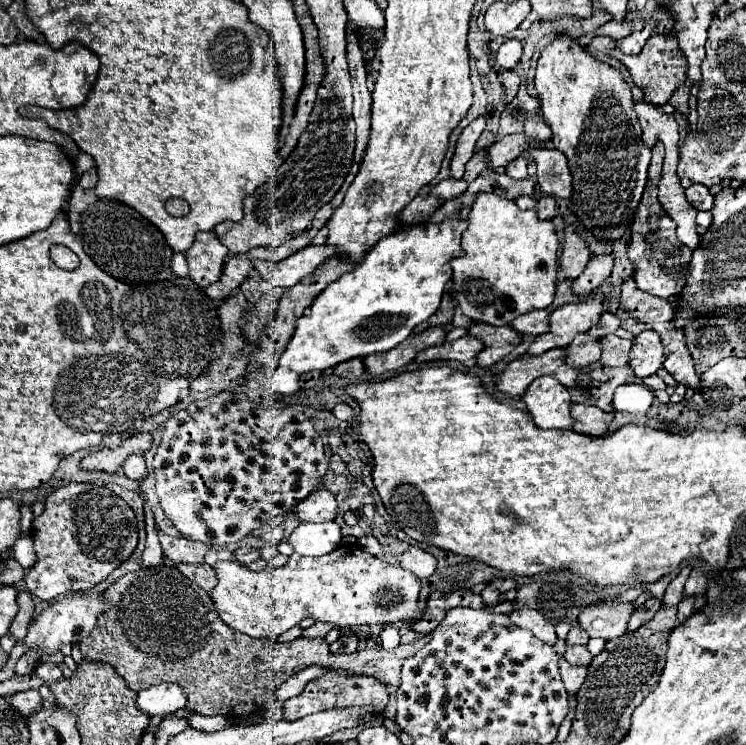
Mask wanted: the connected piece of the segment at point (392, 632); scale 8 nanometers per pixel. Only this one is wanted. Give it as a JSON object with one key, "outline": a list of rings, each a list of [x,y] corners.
{"outline":[[[387,625],[381,631],[381,645],[383,645],[383,649],[393,649],[393,647],[399,645],[399,631],[397,631],[397,627]]]}

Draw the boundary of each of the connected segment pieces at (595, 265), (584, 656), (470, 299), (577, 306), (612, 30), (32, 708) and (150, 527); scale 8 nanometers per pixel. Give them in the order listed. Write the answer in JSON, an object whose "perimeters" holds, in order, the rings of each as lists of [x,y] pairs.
{"perimeters":[[[[595,255],[587,263],[585,271],[573,281],[573,293],[575,295],[591,295],[597,291],[597,287],[611,275],[613,269],[613,257],[611,255]]],[[[567,645],[565,655],[563,655],[571,665],[589,665],[593,655],[587,651],[587,647],[581,645]]],[[[479,193],[471,207],[469,227],[463,233],[461,245],[465,257],[457,257],[451,261],[453,293],[463,313],[473,321],[487,325],[509,325],[515,317],[533,309],[547,309],[553,303],[559,269],[559,239],[555,233],[555,225],[551,221],[541,221],[535,209],[523,211],[515,205],[515,201],[509,201],[495,193]]],[[[591,295],[587,301],[561,305],[551,313],[551,331],[545,335],[539,335],[529,349],[529,355],[543,355],[549,349],[555,347],[567,347],[575,335],[587,333],[591,327],[595,327],[605,313],[603,295]]],[[[627,19],[625,21],[609,21],[597,29],[597,35],[609,35],[615,39],[623,39],[623,37],[631,35],[633,29],[635,29],[633,21],[627,21]]],[[[23,691],[15,693],[9,697],[11,705],[15,705],[15,709],[19,709],[19,713],[23,717],[31,717],[35,715],[39,709],[43,709],[43,697],[39,691]]],[[[145,503],[145,523],[147,523],[147,535],[149,535],[149,545],[145,545],[141,557],[139,557],[139,565],[141,569],[147,569],[147,567],[157,567],[157,565],[163,565],[165,559],[163,559],[163,551],[161,551],[161,545],[159,545],[159,537],[157,537],[157,527],[155,527],[155,517],[153,517],[153,511],[151,507]]]]}

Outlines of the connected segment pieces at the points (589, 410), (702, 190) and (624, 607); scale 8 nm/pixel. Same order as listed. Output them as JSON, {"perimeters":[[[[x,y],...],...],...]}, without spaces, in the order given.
{"perimeters":[[[[581,403],[571,407],[571,415],[575,419],[573,429],[589,437],[603,437],[609,429],[609,423],[613,421],[613,413],[605,413],[599,407],[581,405]]],[[[691,185],[687,191],[687,201],[697,209],[697,211],[709,211],[713,205],[713,195],[709,193],[707,187],[703,185]]],[[[603,599],[595,605],[585,607],[579,613],[579,625],[589,633],[589,637],[613,639],[627,631],[631,613],[637,607],[633,603],[619,603],[617,599]]]]}

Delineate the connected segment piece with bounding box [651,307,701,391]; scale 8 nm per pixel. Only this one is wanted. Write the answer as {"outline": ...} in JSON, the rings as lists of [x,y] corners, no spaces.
{"outline":[[[657,307],[657,325],[651,325],[663,339],[666,359],[663,367],[685,387],[701,391],[701,379],[695,373],[693,357],[685,343],[685,331],[671,325],[675,307]]]}

